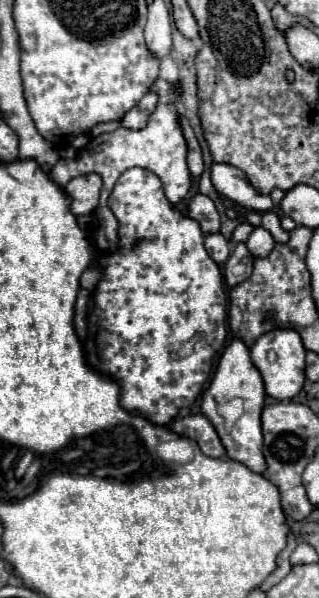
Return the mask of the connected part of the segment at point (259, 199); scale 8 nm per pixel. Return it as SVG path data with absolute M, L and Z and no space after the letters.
M213 163L211 181L221 195L229 197L231 201L235 201L235 203L239 203L239 205L243 205L251 211L265 213L273 207L271 197L257 193L255 187L243 175L243 171L239 171L237 167L223 165L223 163Z

